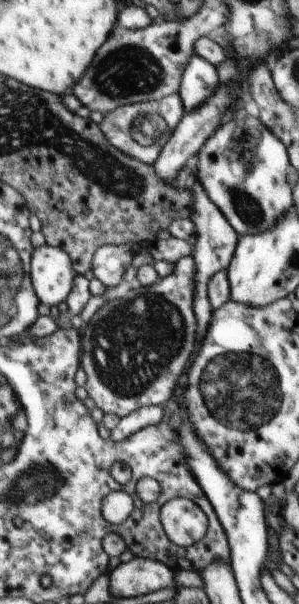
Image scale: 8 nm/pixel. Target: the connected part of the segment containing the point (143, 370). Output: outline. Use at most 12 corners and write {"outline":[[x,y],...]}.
{"outline":[[194,259],[84,323],[84,391],[118,418],[184,388]]}

